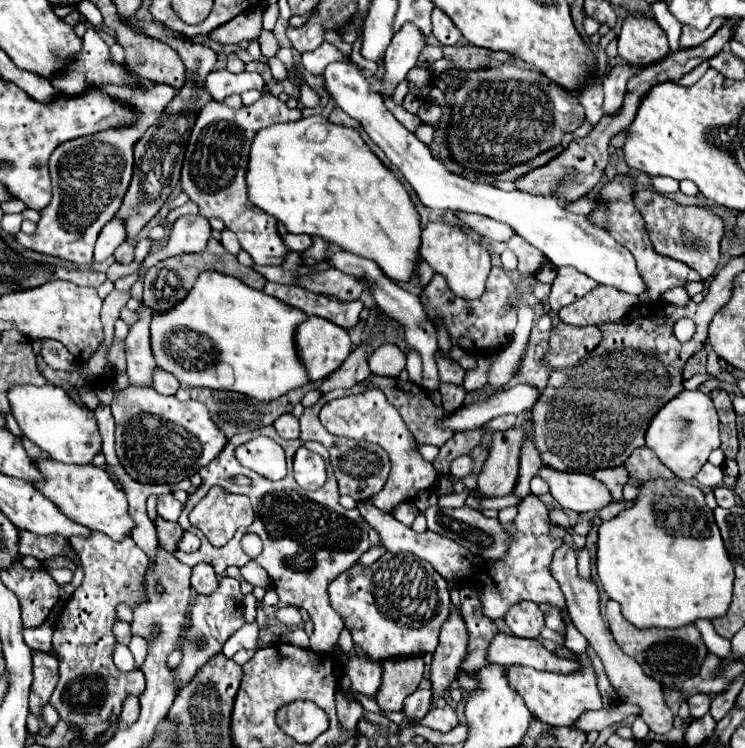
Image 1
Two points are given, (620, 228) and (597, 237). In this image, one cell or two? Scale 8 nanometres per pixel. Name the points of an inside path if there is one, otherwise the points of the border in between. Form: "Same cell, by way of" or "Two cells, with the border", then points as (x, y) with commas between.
Two cells, with the border (588, 216), (596, 225), (606, 229), (619, 244), (625, 246), (633, 254), (638, 272), (646, 284), (646, 292), (639, 297)

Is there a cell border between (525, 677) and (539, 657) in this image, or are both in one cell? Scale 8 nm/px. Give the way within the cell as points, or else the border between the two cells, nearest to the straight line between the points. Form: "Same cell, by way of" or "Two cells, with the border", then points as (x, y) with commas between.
Two cells, with the border (506, 667), (521, 665), (530, 666), (531, 668), (534, 668), (538, 671), (569, 673), (576, 672), (578, 669), (581, 669), (582, 666)

